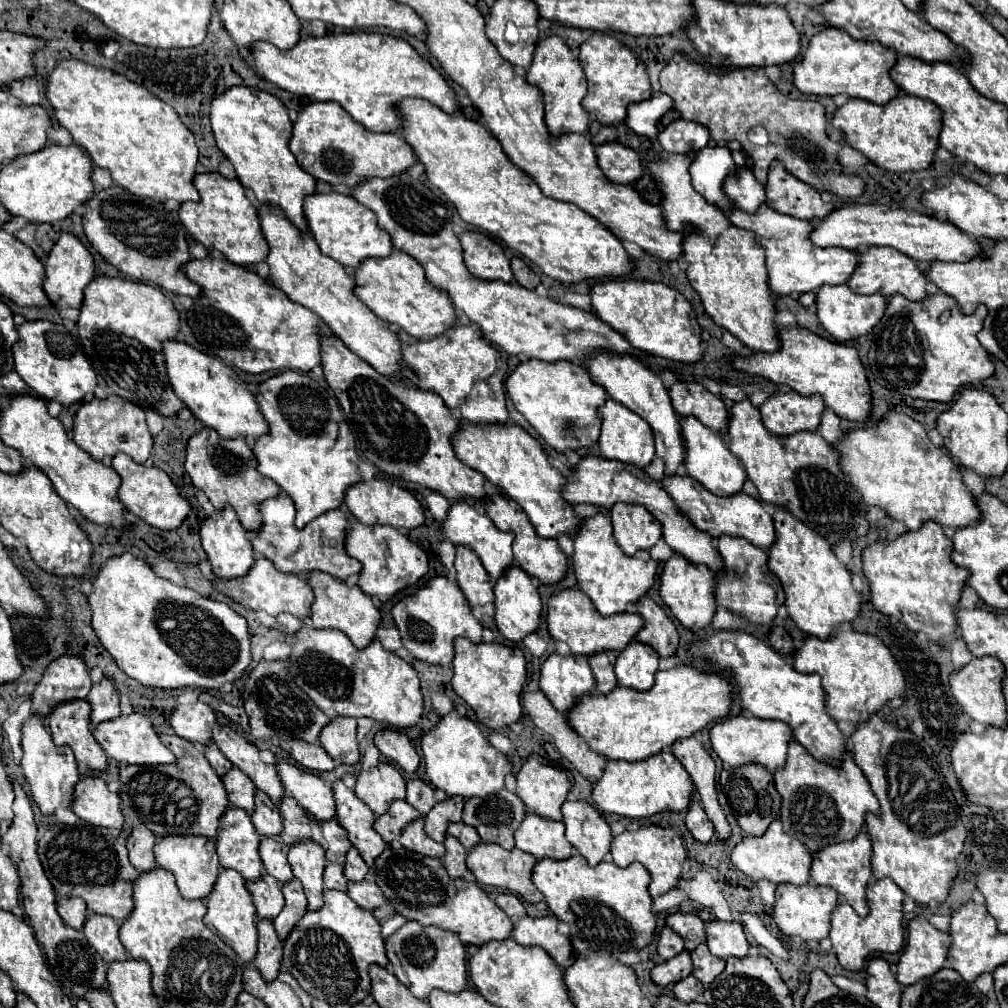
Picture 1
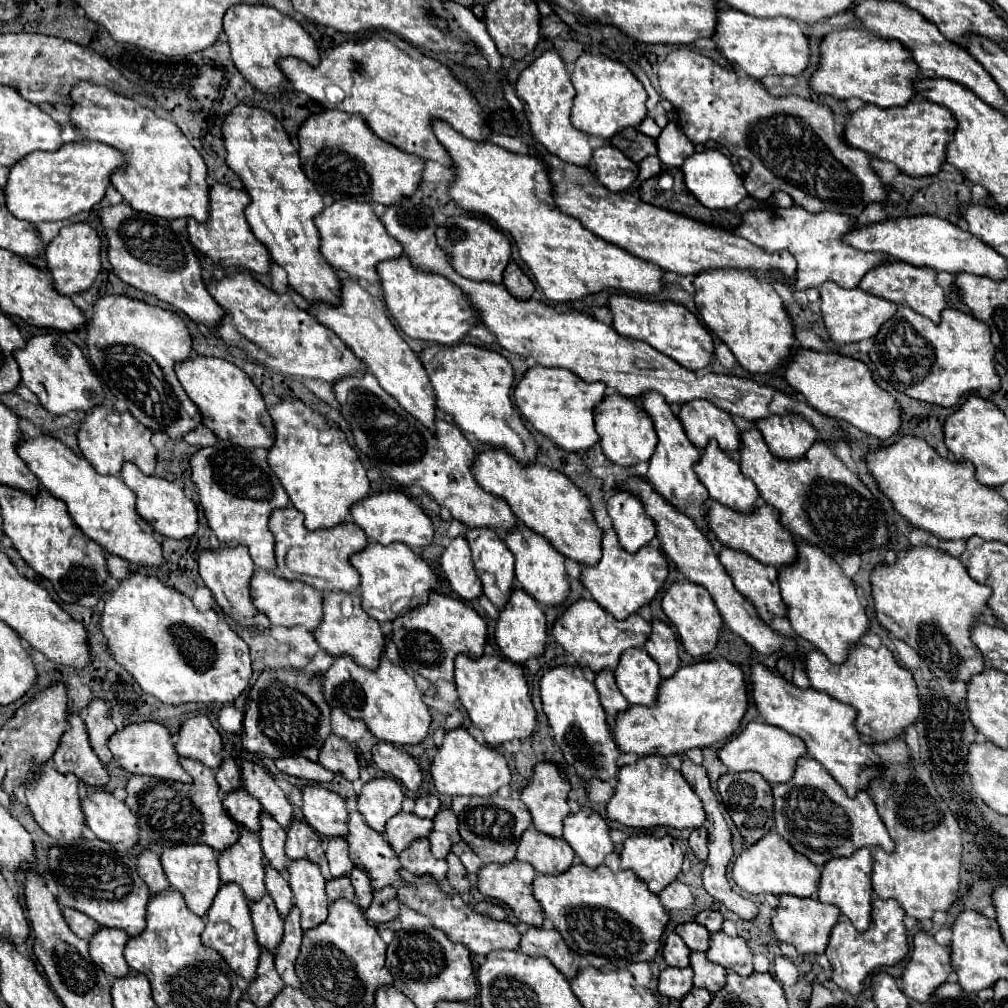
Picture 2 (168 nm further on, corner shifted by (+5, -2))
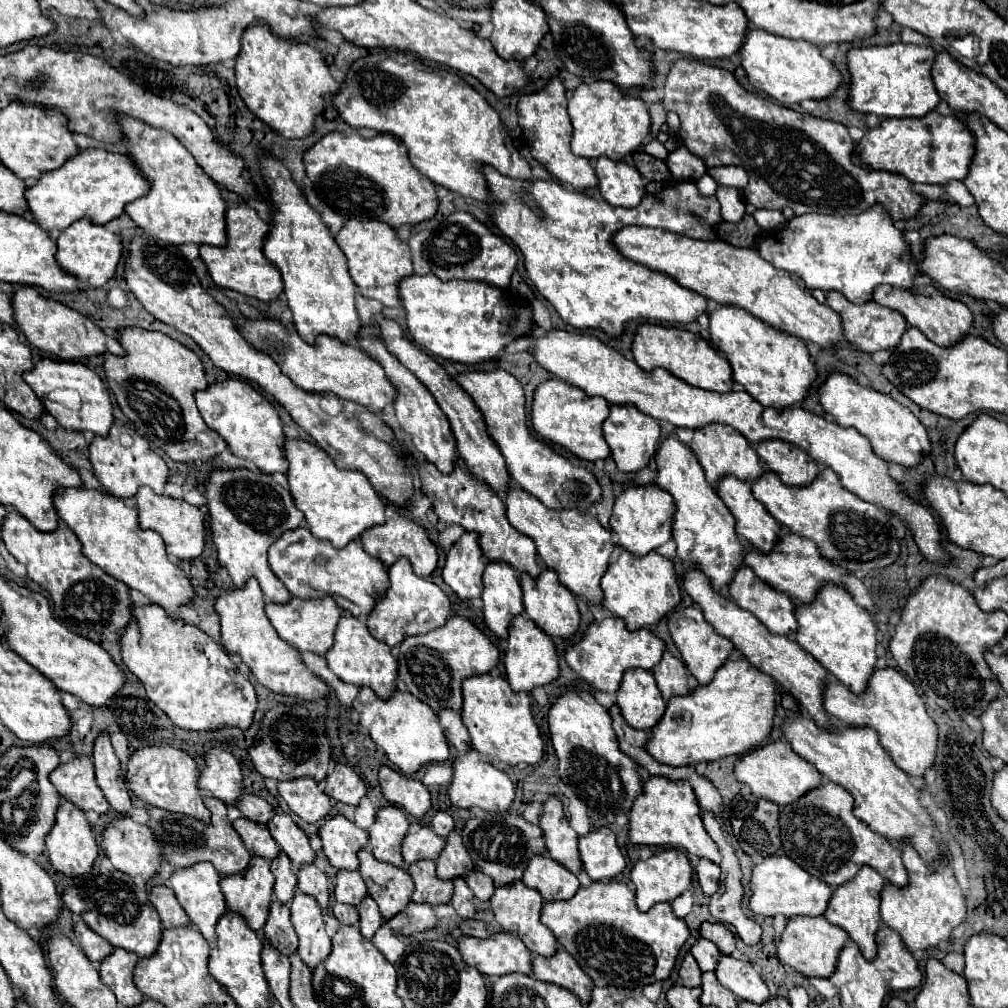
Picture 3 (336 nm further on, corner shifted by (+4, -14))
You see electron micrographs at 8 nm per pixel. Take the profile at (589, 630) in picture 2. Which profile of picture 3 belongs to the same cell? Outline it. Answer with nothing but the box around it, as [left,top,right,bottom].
[566,618,666,692]

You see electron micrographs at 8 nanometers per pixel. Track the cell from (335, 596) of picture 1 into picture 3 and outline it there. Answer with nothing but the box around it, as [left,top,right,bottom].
[326,616,398,698]

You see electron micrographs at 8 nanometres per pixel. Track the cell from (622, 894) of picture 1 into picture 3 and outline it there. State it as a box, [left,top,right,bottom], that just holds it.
[542,880,690,988]

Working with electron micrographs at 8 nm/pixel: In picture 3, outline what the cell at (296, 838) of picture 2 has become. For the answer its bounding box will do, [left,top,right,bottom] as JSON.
[298,866,330,910]

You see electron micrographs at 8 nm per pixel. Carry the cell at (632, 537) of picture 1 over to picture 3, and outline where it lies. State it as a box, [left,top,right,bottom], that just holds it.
[610,484,674,556]

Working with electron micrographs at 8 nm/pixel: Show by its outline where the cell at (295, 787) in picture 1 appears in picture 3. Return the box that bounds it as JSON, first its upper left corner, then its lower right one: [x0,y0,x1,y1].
[320,816,368,870]

